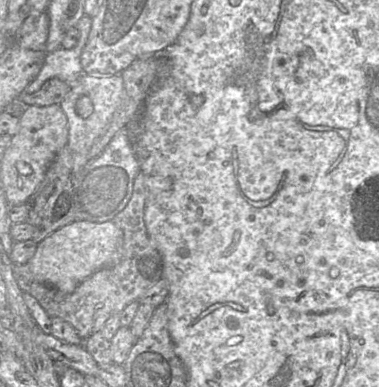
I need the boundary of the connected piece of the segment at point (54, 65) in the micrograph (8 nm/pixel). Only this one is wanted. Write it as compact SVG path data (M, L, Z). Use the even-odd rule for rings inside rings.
M75 46L71 49L59 47L48 53L39 74L27 86L25 93L31 94L38 91L51 78L58 78L70 86L76 83L84 74L81 66L83 48L83 46Z

